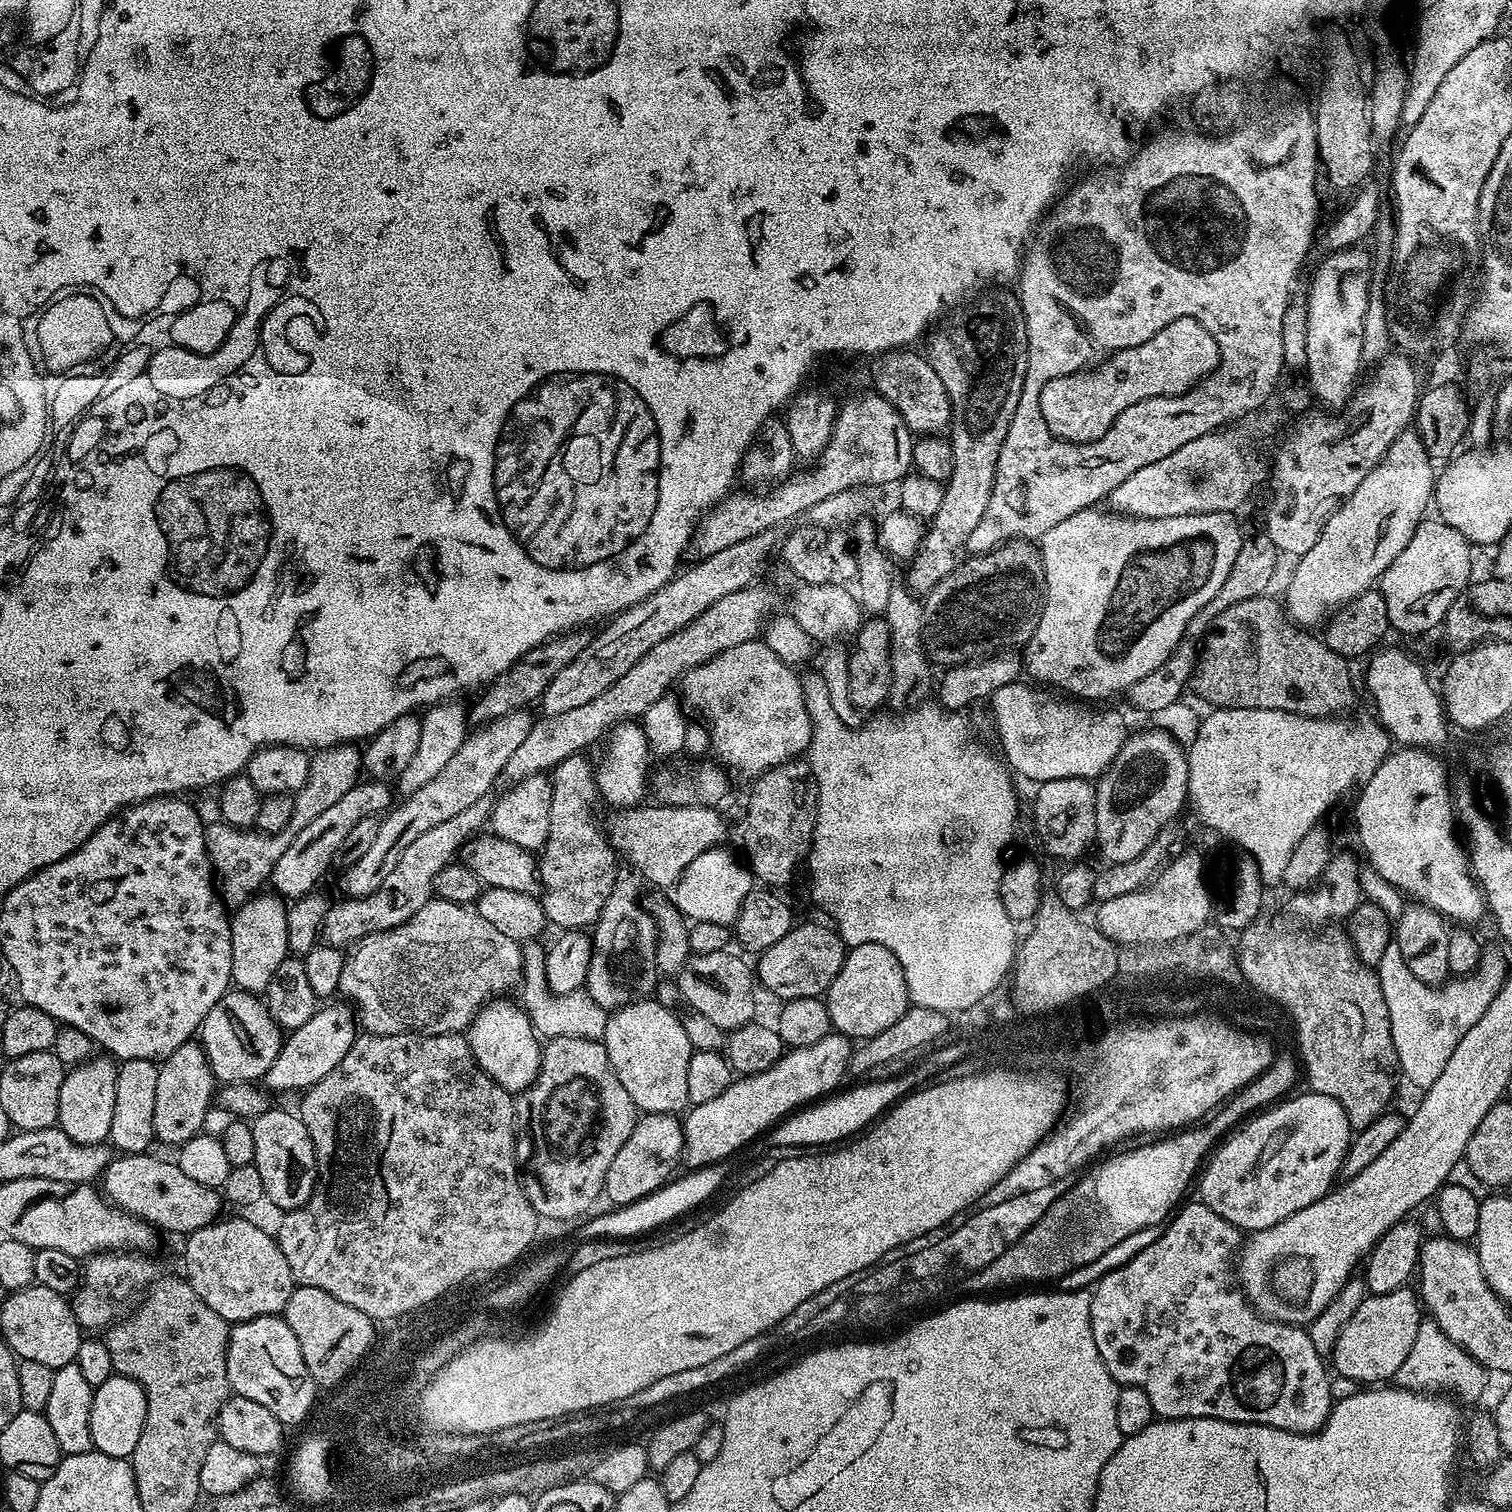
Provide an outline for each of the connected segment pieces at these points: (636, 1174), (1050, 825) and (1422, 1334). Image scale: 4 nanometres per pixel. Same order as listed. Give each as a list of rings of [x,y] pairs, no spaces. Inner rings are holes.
[[[644,1114],[637,1119],[630,1138],[614,1154],[614,1162],[610,1162],[610,1170],[604,1179],[603,1195],[609,1196],[616,1206],[632,1204],[651,1192],[657,1192],[668,1183],[676,1163],[681,1163],[684,1154],[684,1126],[675,1115]]]
[[[1058,778],[1035,789],[1036,797],[1032,800],[1032,816],[1036,819],[1036,828],[1040,831],[1040,840],[1052,856],[1063,862],[1076,862],[1088,847],[1093,847],[1096,838],[1096,786],[1093,781],[1074,778]]]
[[[1431,1318],[1421,1321],[1410,1355],[1406,1362],[1402,1362],[1402,1366],[1398,1366],[1394,1377],[1399,1387],[1408,1388],[1411,1392],[1451,1394],[1453,1397],[1461,1396],[1464,1400],[1478,1399],[1488,1379],[1490,1376],[1484,1367],[1466,1350],[1462,1350],[1462,1346],[1452,1342]]]

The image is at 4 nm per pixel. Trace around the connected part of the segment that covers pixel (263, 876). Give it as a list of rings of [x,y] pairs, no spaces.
[[[355,743],[336,744],[333,748],[321,748],[310,759],[308,781],[294,796],[292,817],[287,828],[281,832],[262,832],[259,830],[241,830],[232,824],[215,822],[208,824],[204,830],[208,861],[212,863],[212,871],[218,881],[218,892],[229,909],[241,908],[247,900],[261,891],[260,883],[267,881],[272,874],[272,867],[282,858],[286,846],[298,833],[318,814],[323,814],[346,790],[350,790],[362,776],[362,752]]]

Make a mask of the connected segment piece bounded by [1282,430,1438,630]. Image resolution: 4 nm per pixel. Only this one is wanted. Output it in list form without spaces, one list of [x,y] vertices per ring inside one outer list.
[[[1405,430],[1386,450],[1380,464],[1358,482],[1354,494],[1350,494],[1330,514],[1326,526],[1322,526],[1322,534],[1318,534],[1318,542],[1306,550],[1306,554],[1295,561],[1296,569],[1288,580],[1288,589],[1284,592],[1282,607],[1293,624],[1312,630],[1315,624],[1323,625],[1326,617],[1349,604],[1354,598],[1369,591],[1379,581],[1380,576],[1406,550],[1406,545],[1414,536],[1414,530],[1425,519],[1427,508],[1433,501],[1435,480],[1438,472],[1434,462],[1426,454],[1424,444],[1420,441],[1420,433],[1415,430]]]

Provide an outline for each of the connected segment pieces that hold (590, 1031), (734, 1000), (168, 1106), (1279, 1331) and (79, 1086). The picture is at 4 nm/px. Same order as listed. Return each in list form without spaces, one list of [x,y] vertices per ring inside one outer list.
[[[528,942],[523,945],[522,953],[524,955],[524,971],[522,973],[522,989],[524,988],[524,1000],[522,999],[522,1007],[528,1013],[532,1029],[536,1035],[545,1041],[554,1038],[586,1038],[587,1040],[603,1041],[604,1031],[606,1030],[606,1022],[609,1013],[602,1007],[598,1006],[598,1002],[594,1002],[594,998],[588,996],[587,991],[579,990],[572,993],[562,993],[556,995],[548,988],[546,978],[546,966],[544,965],[545,949],[539,948],[539,943]]]
[[[714,951],[706,955],[691,955],[676,978],[687,1007],[706,1017],[723,1032],[741,1028],[755,1019],[756,1000],[752,992],[754,978],[751,969],[731,951]]]
[[[195,1039],[187,1040],[174,1054],[158,1064],[158,1087],[154,1093],[154,1137],[164,1144],[179,1146],[190,1138],[201,1135],[208,1107],[214,1104],[218,1081],[212,1073],[204,1047]]]
[[[1202,1202],[1195,1203],[1185,1203],[1167,1221],[1166,1227],[1163,1229],[1165,1232],[1157,1240],[1150,1241],[1137,1256],[1130,1257],[1125,1264],[1118,1265],[1113,1272],[1106,1273],[1097,1282],[1096,1288],[1091,1289],[1090,1330],[1094,1330],[1094,1346],[1098,1346],[1098,1354],[1102,1358],[1102,1362],[1106,1362],[1106,1370],[1121,1386],[1138,1386],[1140,1390],[1146,1390],[1146,1398],[1150,1398],[1153,1413],[1166,1420],[1218,1418],[1239,1424],[1265,1424],[1287,1432],[1305,1434],[1319,1432],[1328,1420],[1334,1403],[1332,1380],[1329,1369],[1326,1367],[1325,1357],[1318,1350],[1314,1350],[1314,1342],[1310,1342],[1308,1333],[1303,1327],[1268,1320],[1249,1304],[1248,1297],[1240,1291],[1238,1281],[1230,1267],[1230,1261],[1242,1240],[1241,1229],[1226,1222],[1226,1218],[1222,1218],[1222,1214],[1214,1214],[1214,1210],[1210,1210],[1210,1206],[1206,1206]]]
[[[106,1056],[93,1057],[75,1065],[63,1080],[59,1094],[57,1125],[76,1144],[101,1144],[108,1140],[113,1122],[117,1065]]]

